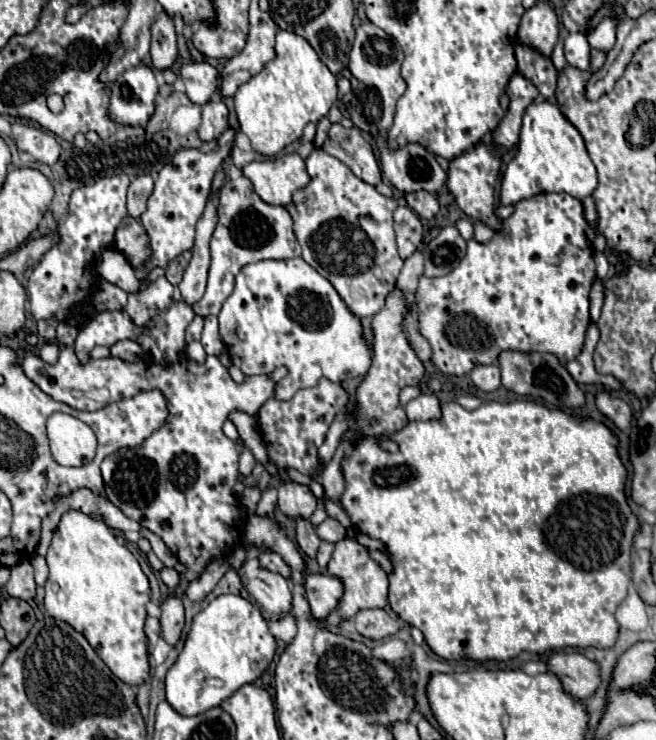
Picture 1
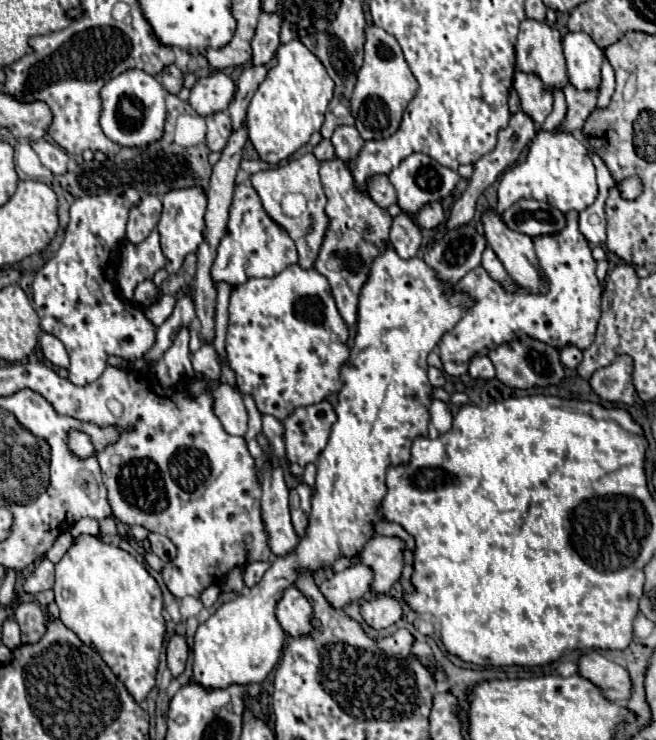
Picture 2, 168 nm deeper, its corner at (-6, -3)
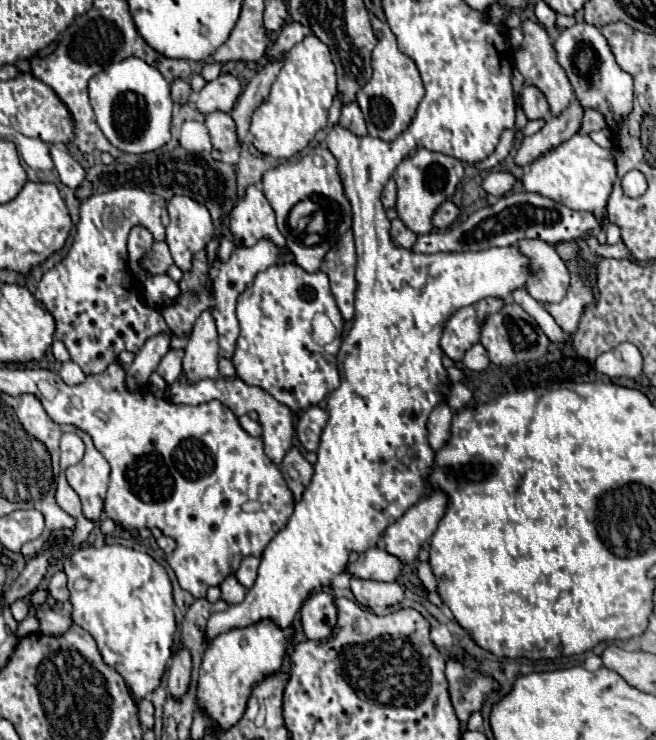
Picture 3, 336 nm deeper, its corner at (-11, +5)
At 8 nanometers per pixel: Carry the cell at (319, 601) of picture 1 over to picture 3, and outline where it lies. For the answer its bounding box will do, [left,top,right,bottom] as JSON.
[347,548,403,582]

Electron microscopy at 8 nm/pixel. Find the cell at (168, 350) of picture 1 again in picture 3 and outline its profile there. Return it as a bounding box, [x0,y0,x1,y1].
[157,350,183,384]

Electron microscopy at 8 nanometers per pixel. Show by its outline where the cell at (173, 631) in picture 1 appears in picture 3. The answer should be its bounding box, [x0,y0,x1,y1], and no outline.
[167,650,191,700]

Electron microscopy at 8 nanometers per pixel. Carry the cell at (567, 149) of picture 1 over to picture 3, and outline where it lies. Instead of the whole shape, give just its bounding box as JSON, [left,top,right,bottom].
[523,134,617,218]

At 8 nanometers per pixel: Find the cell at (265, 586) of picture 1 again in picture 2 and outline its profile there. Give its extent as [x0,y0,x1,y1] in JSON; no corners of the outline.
[276,586,312,636]

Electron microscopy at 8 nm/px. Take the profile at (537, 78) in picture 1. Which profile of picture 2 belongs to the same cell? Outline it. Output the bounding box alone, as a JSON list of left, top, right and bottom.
[514,72,554,128]

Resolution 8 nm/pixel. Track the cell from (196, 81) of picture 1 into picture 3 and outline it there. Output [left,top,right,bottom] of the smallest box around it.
[195,74,241,114]

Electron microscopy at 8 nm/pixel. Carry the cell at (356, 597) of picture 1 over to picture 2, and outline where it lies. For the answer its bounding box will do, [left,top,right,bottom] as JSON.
[358,536,404,596]

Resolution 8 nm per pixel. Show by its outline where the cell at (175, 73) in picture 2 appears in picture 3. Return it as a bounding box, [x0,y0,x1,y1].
[171,80,191,104]

